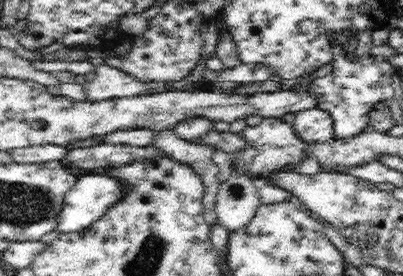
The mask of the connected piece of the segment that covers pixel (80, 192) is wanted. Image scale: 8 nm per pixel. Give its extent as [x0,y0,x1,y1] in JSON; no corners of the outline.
[56,175,121,233]

